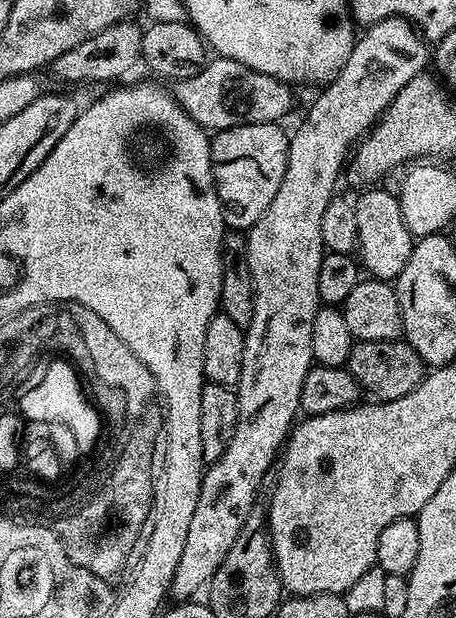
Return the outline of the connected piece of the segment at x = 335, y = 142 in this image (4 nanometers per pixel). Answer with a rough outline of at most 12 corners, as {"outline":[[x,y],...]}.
{"outline":[[370,25],[287,142],[245,232],[237,426],[169,592],[210,585],[300,415],[321,217],[353,145],[429,64]]}

